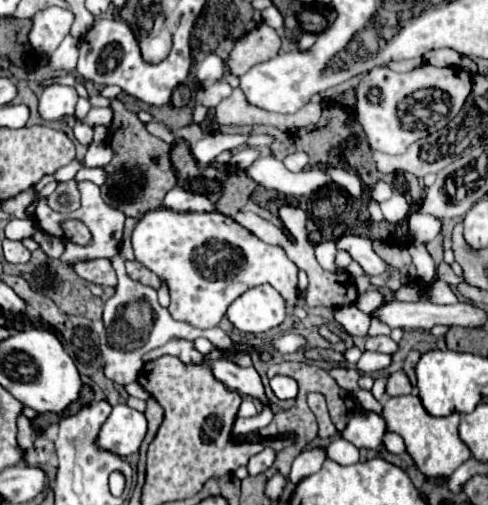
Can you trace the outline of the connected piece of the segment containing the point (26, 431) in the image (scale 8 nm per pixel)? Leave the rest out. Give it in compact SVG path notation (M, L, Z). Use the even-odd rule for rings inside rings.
M19 417L19 445L23 449L31 449L33 447L33 427L31 427L31 421L27 417Z

